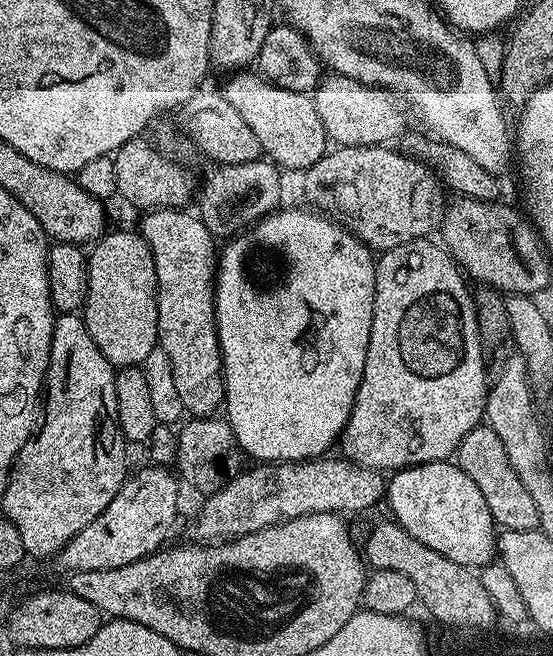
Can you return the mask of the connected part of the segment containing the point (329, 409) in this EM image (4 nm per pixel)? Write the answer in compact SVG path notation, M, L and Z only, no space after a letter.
M281 207L260 217L255 224L243 229L223 245L216 265L216 329L220 339L220 357L224 363L223 415L231 426L238 448L245 457L253 456L256 462L291 462L314 460L325 455L331 444L335 445L344 434L350 418L358 386L364 377L366 350L370 342L370 326L374 318L377 257L353 232L327 214L311 207Z

